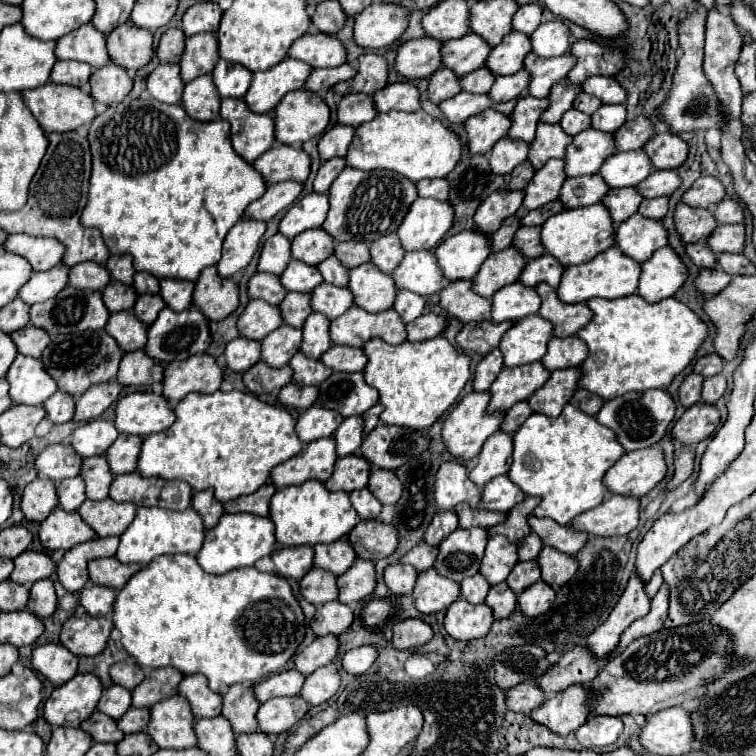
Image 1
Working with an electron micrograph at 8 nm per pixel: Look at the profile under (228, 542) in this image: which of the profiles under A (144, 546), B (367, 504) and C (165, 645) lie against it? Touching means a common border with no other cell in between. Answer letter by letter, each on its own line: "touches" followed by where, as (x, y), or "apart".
A: touches (202, 541)
B: apart
C: touches (220, 573)

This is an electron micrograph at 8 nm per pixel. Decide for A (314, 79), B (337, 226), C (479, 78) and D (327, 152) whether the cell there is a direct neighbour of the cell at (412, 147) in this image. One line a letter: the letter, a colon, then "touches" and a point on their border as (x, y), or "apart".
A: apart
B: touches (383, 169)
C: apart
D: touches (349, 142)

